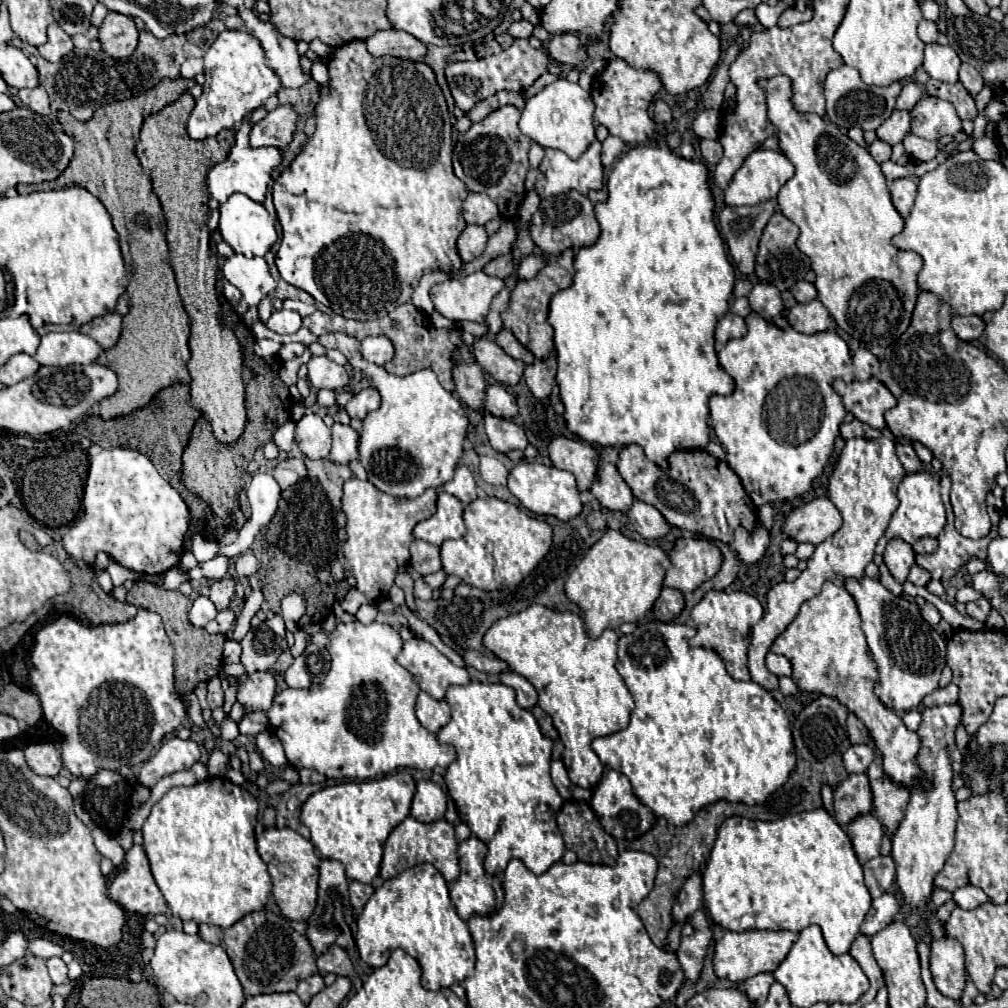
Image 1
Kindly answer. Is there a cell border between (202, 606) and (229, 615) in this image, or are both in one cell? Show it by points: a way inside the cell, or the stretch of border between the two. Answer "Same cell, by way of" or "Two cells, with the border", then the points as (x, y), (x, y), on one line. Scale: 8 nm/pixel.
Two cells, with the border (206, 628), (210, 623), (213, 623), (215, 616), (217, 616), (218, 614), (218, 611)

